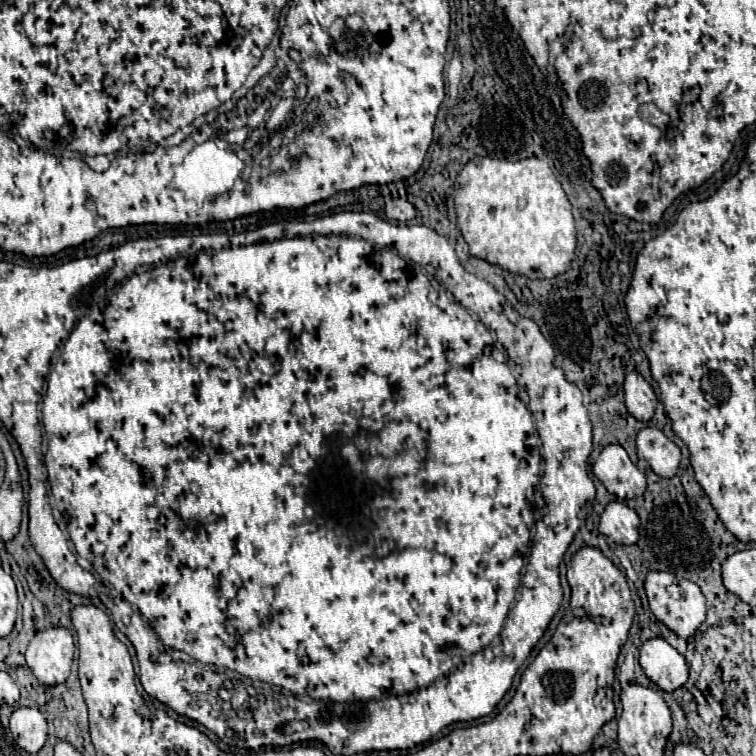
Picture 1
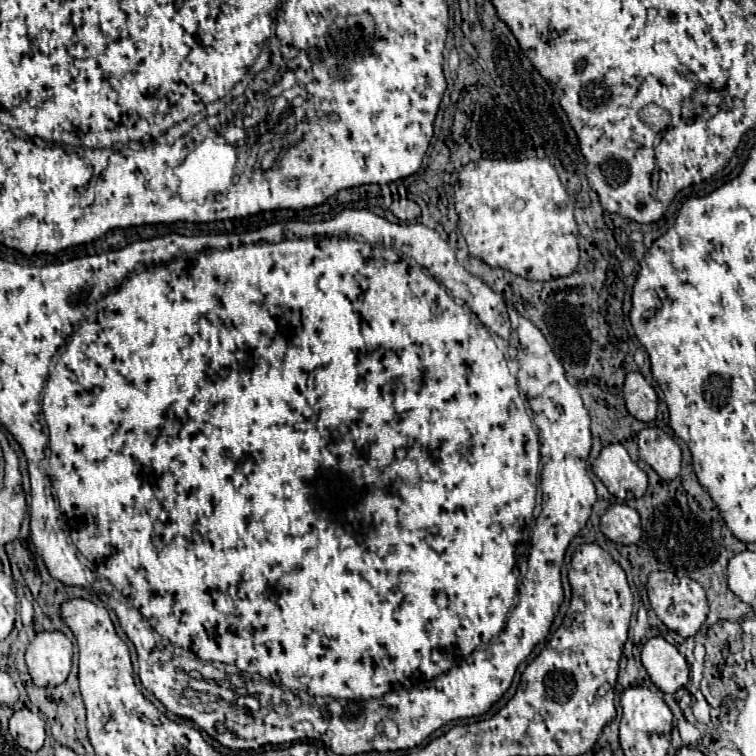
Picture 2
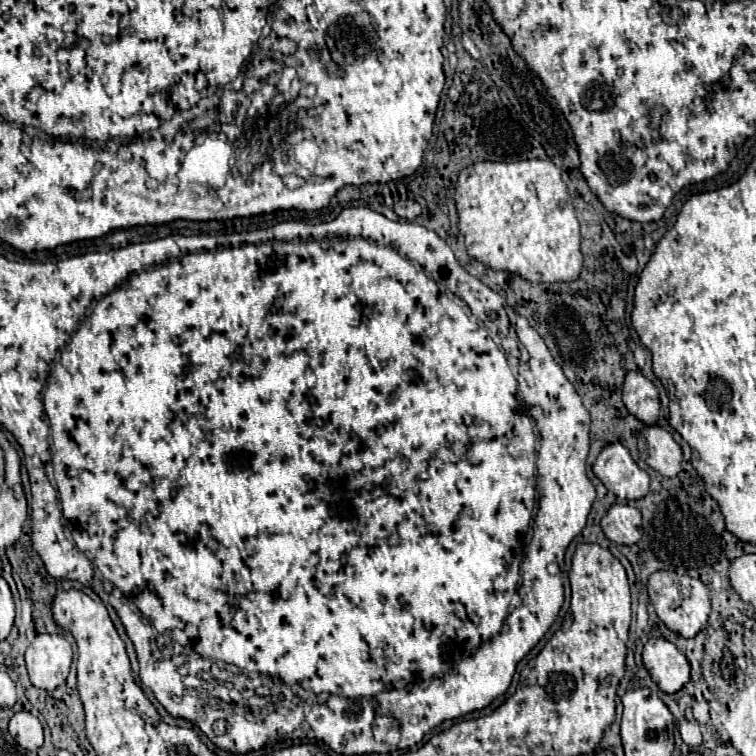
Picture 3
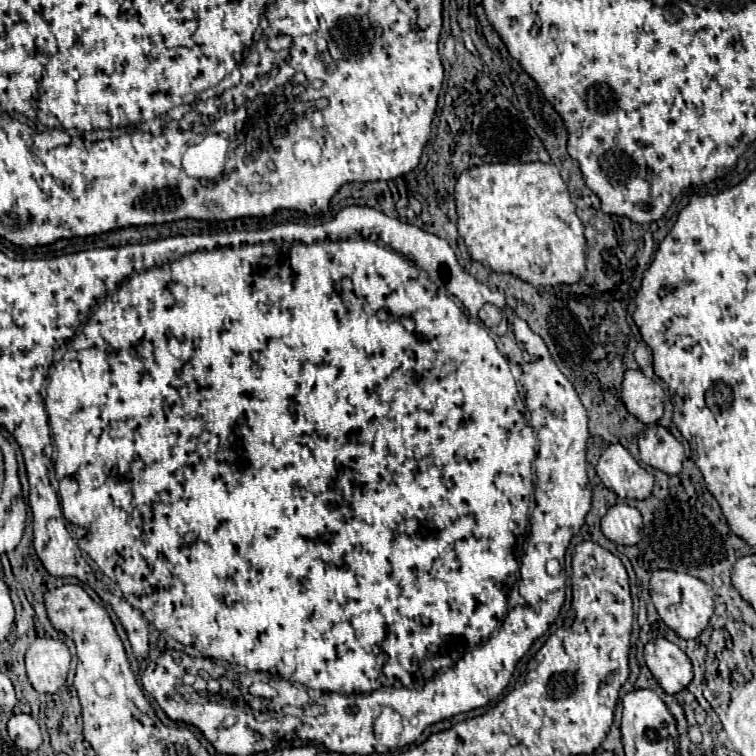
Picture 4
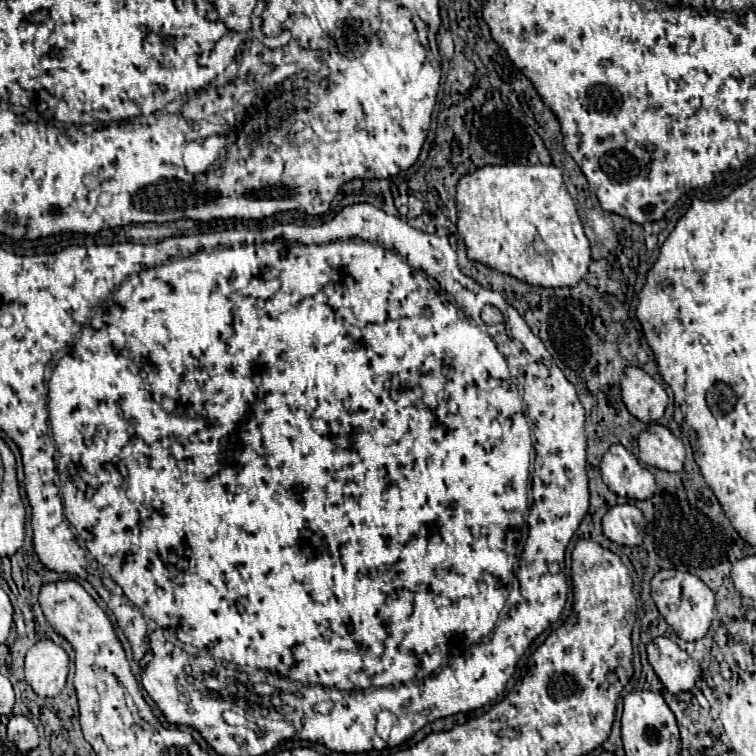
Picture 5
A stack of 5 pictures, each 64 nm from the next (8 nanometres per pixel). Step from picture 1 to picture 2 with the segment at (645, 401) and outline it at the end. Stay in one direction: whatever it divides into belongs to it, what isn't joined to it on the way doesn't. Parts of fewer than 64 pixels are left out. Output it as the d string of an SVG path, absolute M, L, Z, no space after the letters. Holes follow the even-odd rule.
M628 372L624 382L624 400L628 412L642 422L652 422L656 418L658 396L654 388L644 380L640 372Z

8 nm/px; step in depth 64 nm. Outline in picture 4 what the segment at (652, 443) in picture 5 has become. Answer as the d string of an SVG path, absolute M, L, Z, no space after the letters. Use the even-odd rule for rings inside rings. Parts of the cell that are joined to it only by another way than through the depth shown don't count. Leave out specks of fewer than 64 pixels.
M650 424L640 436L640 460L656 470L662 470L664 474L680 474L682 460L684 460L684 448L682 444L660 424Z

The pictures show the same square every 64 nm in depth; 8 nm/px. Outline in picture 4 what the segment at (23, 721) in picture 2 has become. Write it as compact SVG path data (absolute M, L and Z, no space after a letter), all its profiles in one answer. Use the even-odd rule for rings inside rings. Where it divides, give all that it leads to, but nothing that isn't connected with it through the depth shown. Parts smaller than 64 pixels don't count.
M14 714L8 722L8 734L24 750L36 750L42 744L40 726L30 714Z

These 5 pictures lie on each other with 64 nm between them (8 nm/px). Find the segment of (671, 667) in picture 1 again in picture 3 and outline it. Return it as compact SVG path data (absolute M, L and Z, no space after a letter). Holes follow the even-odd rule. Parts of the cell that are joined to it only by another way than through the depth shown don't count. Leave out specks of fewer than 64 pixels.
M650 638L644 644L642 660L652 680L666 694L678 692L690 680L690 662L666 638Z

